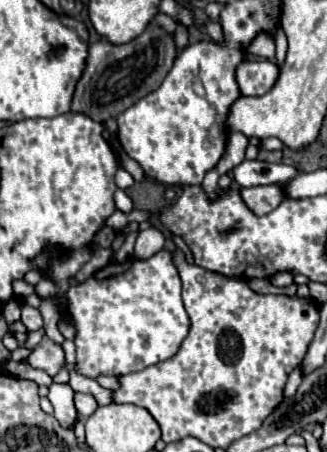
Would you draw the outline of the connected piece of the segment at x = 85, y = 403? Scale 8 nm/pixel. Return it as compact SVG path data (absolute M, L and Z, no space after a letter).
M75 393L75 407L77 407L77 413L81 417L89 417L91 413L95 413L95 409L99 407L95 397L93 395L87 395L87 393Z

